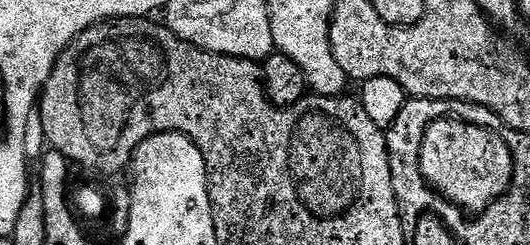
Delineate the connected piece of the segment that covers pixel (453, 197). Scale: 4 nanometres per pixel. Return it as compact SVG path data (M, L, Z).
M438 119L429 125L419 164L428 187L464 212L475 211L471 213L482 213L499 200L513 177L513 157L502 135L489 127L478 127L460 119Z

